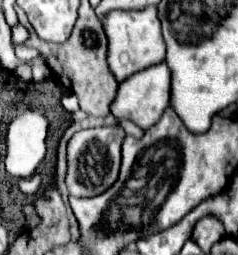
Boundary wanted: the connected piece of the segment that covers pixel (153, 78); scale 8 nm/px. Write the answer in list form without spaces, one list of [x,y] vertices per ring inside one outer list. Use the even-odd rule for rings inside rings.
[[[164,62],[158,66],[146,68],[144,72],[138,72],[134,76],[130,76],[128,80],[120,82],[116,98],[110,104],[110,110],[116,118],[116,122],[132,120],[142,130],[148,130],[152,124],[156,124],[162,118],[162,114],[168,106],[168,84],[170,84],[170,76],[168,76],[168,66]]]

